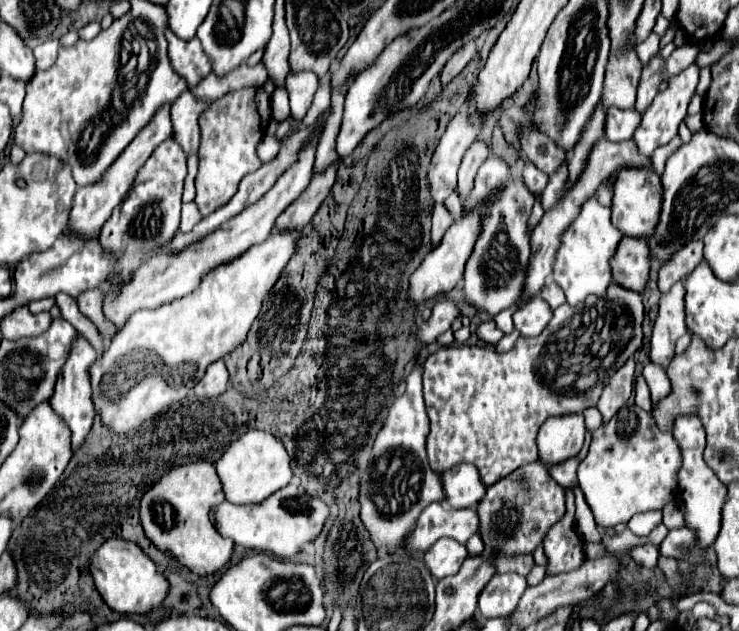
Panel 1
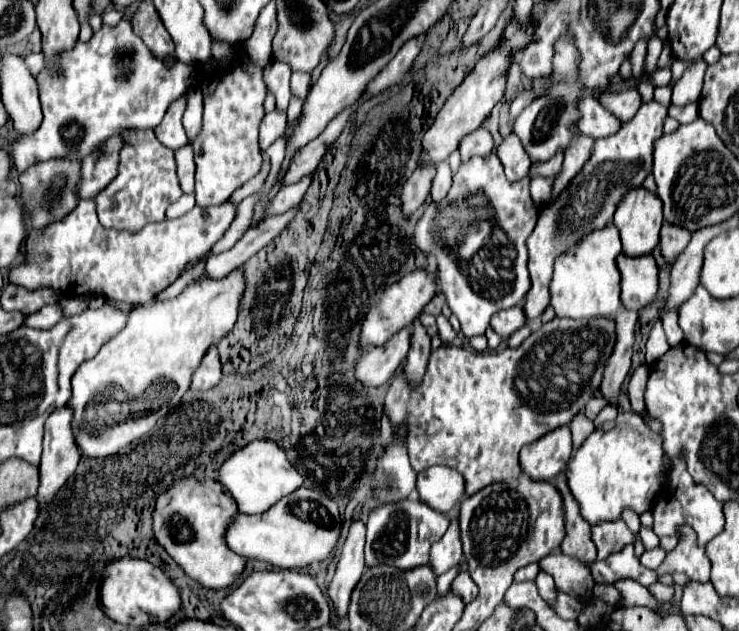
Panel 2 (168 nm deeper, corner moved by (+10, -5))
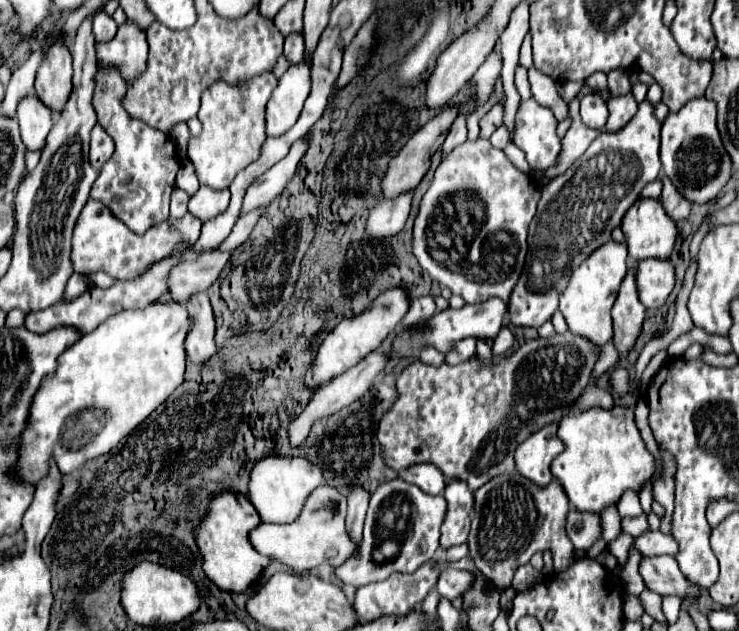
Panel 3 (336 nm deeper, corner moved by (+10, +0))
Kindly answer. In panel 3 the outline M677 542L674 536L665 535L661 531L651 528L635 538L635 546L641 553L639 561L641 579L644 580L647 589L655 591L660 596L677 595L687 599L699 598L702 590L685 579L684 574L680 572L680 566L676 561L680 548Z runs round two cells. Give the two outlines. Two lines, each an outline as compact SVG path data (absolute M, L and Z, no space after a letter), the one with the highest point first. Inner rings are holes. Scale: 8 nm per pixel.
M651 528L635 538L635 546L641 556L669 555L676 558L680 548L677 542L674 536L665 535Z
M669 555L641 556L639 572L645 587L660 596L677 595L682 598L699 598L701 589L684 578L676 558Z

